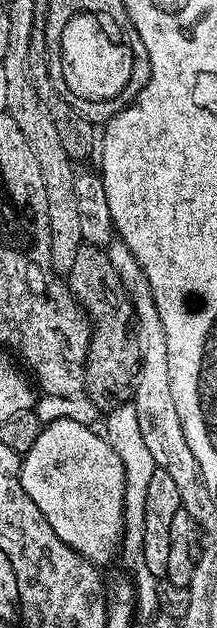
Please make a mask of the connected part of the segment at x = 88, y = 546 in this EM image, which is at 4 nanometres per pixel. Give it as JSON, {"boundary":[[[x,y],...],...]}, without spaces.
{"boundary":[[[73,418],[55,420],[42,425],[39,440],[21,460],[21,487],[43,512],[47,524],[55,528],[55,536],[79,552],[98,568],[117,558],[124,532],[124,468],[118,453],[106,437],[93,431],[92,425],[76,422]]]}

